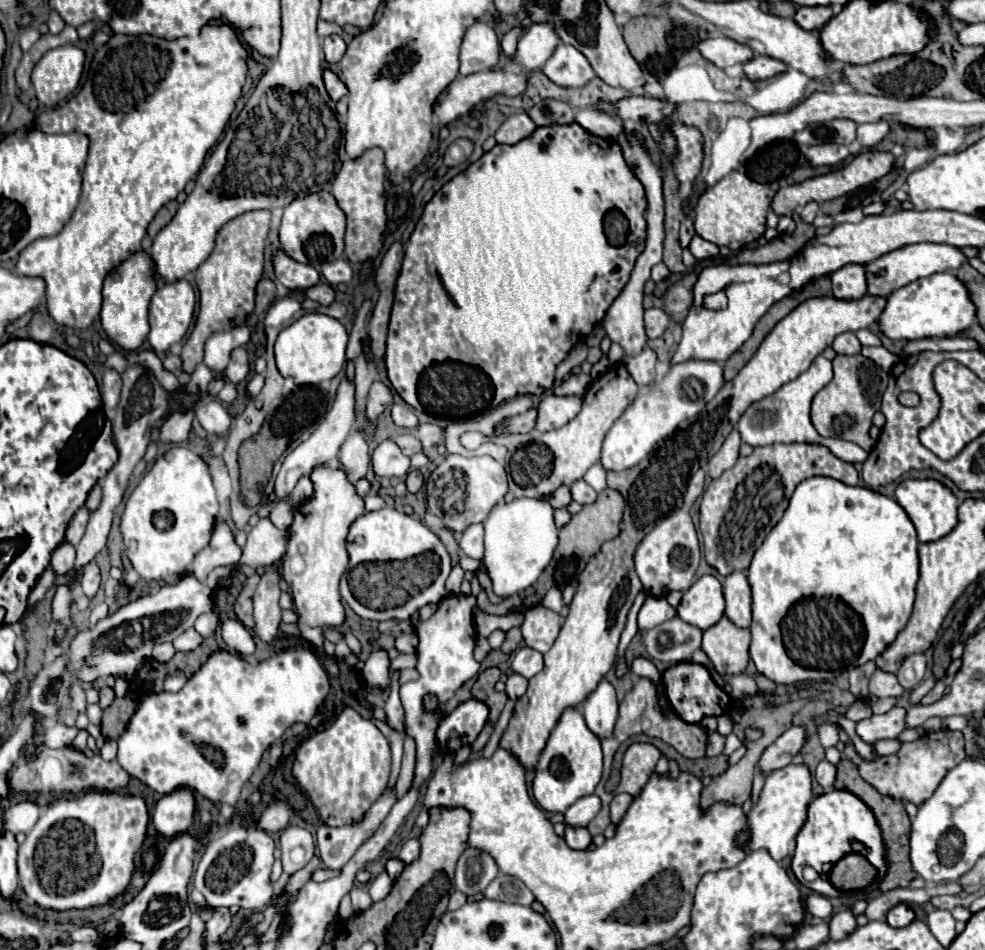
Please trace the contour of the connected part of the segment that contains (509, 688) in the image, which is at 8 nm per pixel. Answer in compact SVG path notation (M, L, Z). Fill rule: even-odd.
M510 674L505 683L505 692L508 698L517 700L520 698L528 688L528 680L520 674Z

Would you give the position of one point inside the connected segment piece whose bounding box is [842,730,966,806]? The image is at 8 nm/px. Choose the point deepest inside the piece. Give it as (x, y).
(913, 773)

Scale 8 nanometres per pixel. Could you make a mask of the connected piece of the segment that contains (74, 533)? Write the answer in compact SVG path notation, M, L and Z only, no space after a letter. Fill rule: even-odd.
M80 508L80 510L74 514L74 518L72 518L72 522L70 522L68 530L66 530L66 542L68 542L68 544L76 546L76 544L82 540L84 530L86 530L86 524L88 524L88 516L90 516L90 514L88 514L86 508Z

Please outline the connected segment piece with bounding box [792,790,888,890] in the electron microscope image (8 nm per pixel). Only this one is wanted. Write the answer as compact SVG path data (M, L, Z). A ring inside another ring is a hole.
M832 790L832 792L826 792L826 794L818 796L810 804L808 820L806 820L804 828L800 830L800 834L796 838L796 852L794 852L794 858L792 858L792 872L798 878L798 882L812 890L820 890L825 885L821 876L815 882L808 882L802 878L802 870L806 866L812 866L818 874L822 874L824 864L836 864L842 856L852 852L852 848L850 848L852 838L862 840L866 844L866 848L870 848L874 852L880 846L880 864L882 864L882 858L884 858L884 867L874 868L878 870L878 878L883 879L888 869L886 867L886 856L884 856L884 840L882 840L882 832L880 832L878 822L874 820L872 810L868 812L868 806L848 790ZM850 808L862 808L862 810L850 810Z

